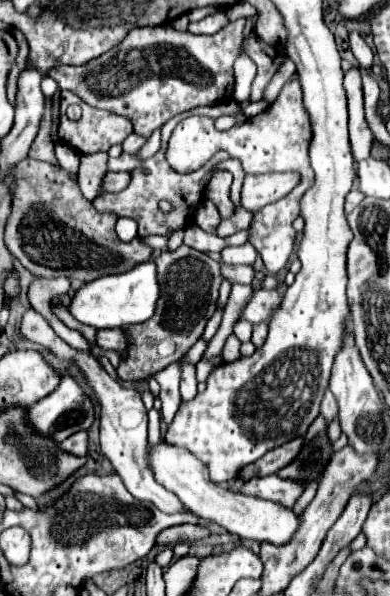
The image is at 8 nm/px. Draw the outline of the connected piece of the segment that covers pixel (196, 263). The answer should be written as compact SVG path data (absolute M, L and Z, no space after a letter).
M181 245L173 253L163 251L155 259L155 265L159 281L157 307L149 321L137 323L133 327L123 327L123 333L129 339L129 347L125 351L127 357L117 367L117 375L121 379L149 379L153 373L181 359L201 339L207 319L217 309L219 287L223 281L217 261L209 259L197 249Z

